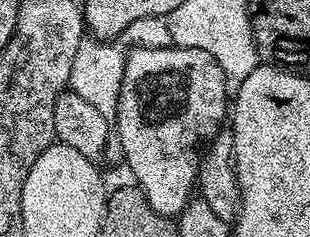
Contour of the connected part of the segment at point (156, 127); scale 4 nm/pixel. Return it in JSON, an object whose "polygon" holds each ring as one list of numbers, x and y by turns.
{"polygon":[[166,44,167,46,139,46,135,51,130,51,125,60,125,72,121,80,121,92,119,93,119,103,117,104,117,112,113,119,114,129,121,140,121,148,123,149,123,162,125,166,131,169,134,185,143,191,145,197,148,198,149,204,159,214,166,216,179,216,183,213,187,203,191,201,193,193,196,191,199,181,199,163,201,151,205,144,210,143,220,131,224,129,225,119,229,114,229,89,227,87,226,76,223,74,221,66,213,56,200,48,179,47,174,44]]}

